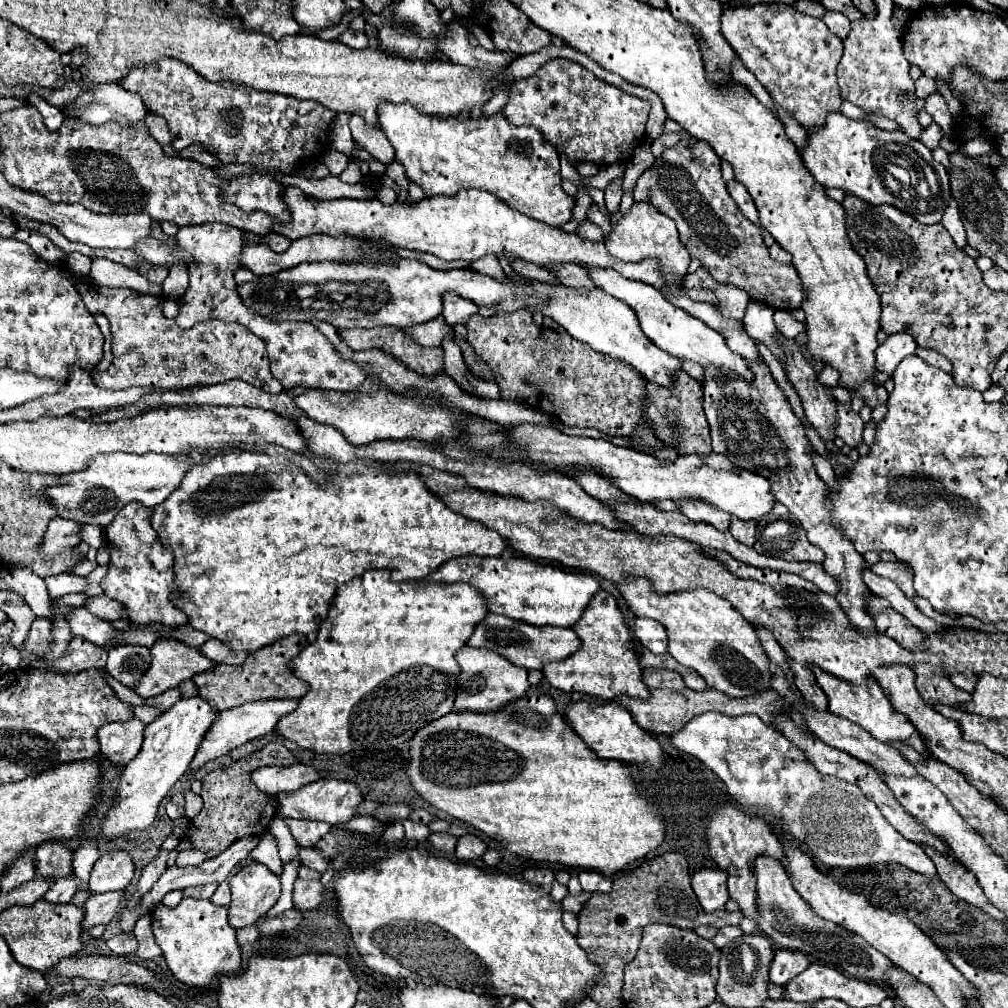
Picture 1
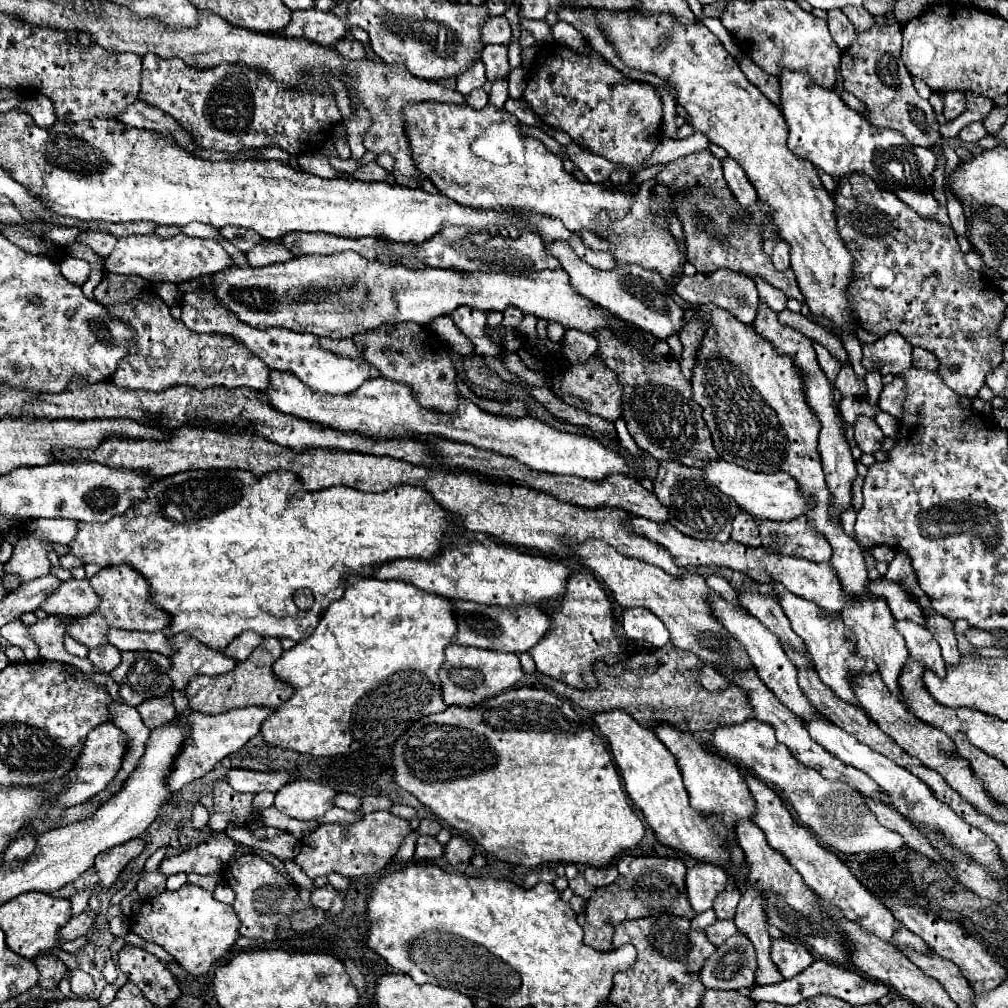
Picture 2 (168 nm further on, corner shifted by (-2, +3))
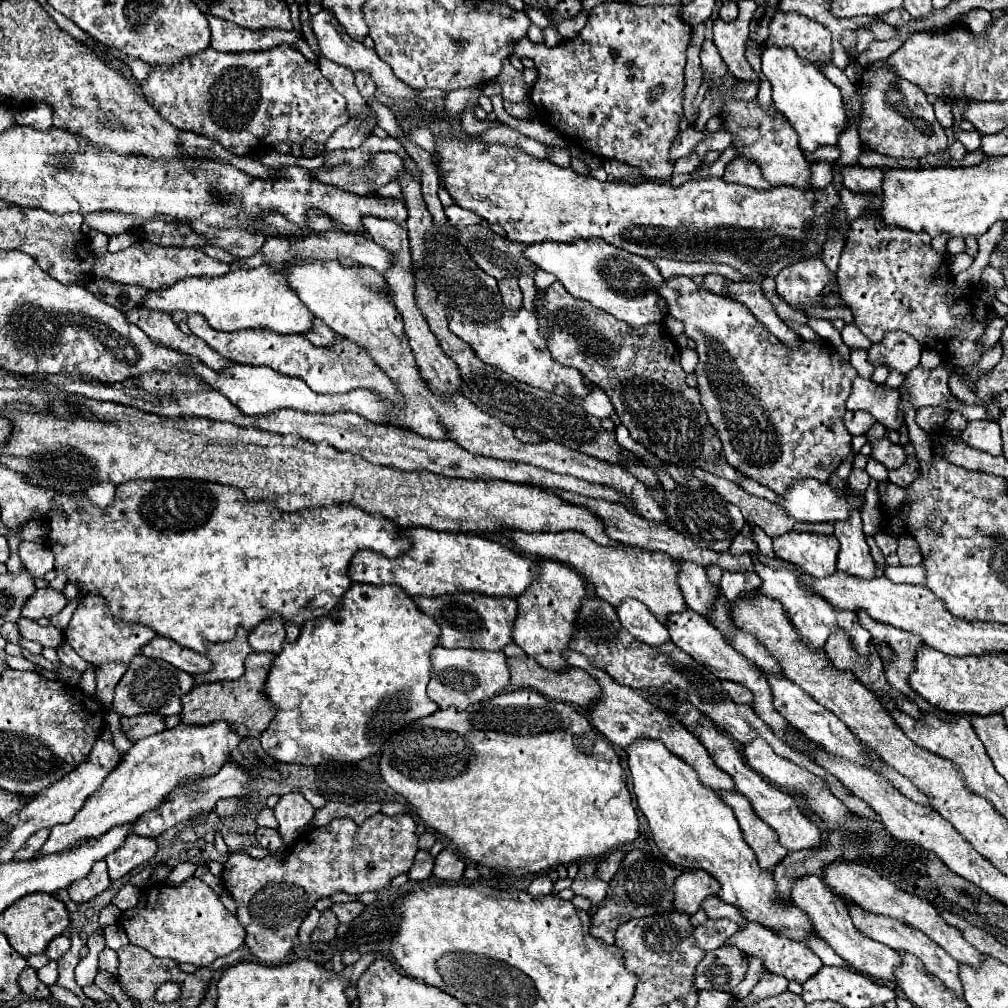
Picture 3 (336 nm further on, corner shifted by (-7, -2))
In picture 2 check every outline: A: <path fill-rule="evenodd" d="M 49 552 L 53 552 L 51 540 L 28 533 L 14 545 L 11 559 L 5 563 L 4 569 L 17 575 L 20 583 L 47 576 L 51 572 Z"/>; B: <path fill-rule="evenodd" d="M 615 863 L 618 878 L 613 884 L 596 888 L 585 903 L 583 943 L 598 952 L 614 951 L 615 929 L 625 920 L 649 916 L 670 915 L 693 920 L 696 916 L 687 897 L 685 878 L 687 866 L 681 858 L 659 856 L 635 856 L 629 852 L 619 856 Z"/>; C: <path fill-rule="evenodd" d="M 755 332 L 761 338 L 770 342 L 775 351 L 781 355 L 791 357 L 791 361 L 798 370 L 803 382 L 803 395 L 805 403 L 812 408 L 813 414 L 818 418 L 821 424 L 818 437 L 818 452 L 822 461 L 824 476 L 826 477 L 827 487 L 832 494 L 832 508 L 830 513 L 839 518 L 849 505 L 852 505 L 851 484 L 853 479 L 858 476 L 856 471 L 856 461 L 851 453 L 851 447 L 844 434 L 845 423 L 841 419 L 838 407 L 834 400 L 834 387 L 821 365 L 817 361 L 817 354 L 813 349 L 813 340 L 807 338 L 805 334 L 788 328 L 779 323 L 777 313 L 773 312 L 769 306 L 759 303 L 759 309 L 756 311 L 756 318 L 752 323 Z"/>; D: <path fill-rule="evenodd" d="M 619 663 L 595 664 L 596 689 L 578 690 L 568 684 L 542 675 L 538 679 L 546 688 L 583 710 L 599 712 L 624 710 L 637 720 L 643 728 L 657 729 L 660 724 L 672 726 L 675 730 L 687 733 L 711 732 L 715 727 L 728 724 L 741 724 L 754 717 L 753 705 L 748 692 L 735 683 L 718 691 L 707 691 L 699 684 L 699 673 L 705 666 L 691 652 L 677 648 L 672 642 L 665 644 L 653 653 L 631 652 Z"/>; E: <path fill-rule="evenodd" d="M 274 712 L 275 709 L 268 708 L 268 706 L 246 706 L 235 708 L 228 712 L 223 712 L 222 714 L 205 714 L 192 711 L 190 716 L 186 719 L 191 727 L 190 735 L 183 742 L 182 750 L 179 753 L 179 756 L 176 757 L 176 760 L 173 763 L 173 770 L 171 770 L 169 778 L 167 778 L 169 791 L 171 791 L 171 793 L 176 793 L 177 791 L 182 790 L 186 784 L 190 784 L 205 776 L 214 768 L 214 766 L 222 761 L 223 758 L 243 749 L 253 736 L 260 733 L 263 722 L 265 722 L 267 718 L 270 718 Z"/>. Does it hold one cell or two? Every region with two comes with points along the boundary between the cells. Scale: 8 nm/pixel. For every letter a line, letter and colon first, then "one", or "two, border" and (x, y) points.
A: one
B: one
C: one
D: one
E: one

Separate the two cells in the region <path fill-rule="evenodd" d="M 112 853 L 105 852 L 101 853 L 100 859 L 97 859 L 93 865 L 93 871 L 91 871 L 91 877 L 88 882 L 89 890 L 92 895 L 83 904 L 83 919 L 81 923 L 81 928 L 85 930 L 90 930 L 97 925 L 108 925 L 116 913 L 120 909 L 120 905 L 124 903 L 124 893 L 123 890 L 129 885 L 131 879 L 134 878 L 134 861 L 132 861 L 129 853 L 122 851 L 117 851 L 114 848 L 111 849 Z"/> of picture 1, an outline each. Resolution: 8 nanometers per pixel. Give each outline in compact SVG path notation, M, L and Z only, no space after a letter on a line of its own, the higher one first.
M111 849L112 853L101 853L91 871L88 882L92 893L108 893L112 891L123 892L131 879L134 878L134 861L129 853Z
M112 891L108 893L92 893L83 904L81 928L90 930L97 925L108 925L124 903L124 893Z

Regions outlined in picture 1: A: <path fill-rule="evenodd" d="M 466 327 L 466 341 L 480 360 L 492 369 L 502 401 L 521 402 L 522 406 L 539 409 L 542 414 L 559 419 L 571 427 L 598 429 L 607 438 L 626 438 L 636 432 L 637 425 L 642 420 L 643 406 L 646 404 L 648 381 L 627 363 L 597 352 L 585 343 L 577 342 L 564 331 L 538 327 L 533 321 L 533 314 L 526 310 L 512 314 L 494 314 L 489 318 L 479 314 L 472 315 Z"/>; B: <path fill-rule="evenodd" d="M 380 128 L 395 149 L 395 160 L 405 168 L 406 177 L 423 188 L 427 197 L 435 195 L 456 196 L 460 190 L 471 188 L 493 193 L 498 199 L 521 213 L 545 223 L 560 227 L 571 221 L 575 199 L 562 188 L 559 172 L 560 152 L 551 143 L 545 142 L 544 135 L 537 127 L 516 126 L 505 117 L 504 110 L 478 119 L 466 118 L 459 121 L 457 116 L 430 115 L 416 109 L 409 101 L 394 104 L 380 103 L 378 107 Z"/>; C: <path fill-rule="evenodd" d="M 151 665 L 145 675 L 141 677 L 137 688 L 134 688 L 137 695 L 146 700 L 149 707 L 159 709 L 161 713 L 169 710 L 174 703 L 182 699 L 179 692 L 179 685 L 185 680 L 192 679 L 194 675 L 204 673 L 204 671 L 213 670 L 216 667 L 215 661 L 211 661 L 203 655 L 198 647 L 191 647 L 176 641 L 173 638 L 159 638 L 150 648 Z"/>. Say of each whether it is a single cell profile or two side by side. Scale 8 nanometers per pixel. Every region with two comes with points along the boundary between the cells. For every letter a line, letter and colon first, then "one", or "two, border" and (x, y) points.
A: one
B: one
C: two, border (177, 688), (168, 688), (155, 696), (145, 699)

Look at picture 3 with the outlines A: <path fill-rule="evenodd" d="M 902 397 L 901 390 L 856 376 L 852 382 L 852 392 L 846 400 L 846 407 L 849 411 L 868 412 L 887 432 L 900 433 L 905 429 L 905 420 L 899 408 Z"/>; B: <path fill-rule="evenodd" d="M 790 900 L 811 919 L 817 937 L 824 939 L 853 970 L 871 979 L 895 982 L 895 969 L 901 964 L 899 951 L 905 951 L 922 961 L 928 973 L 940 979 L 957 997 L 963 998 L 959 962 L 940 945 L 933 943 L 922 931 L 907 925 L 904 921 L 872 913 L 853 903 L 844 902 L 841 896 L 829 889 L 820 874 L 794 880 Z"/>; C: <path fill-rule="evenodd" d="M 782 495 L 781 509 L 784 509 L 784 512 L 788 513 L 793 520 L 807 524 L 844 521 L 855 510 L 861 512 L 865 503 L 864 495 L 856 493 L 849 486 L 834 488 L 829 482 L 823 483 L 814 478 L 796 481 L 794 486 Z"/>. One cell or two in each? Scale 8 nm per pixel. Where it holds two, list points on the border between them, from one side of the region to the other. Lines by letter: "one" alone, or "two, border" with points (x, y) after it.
A: one
B: two, border (847, 903), (845, 905), (847, 914), (858, 930), (869, 938), (883, 942), (898, 952)
C: one

